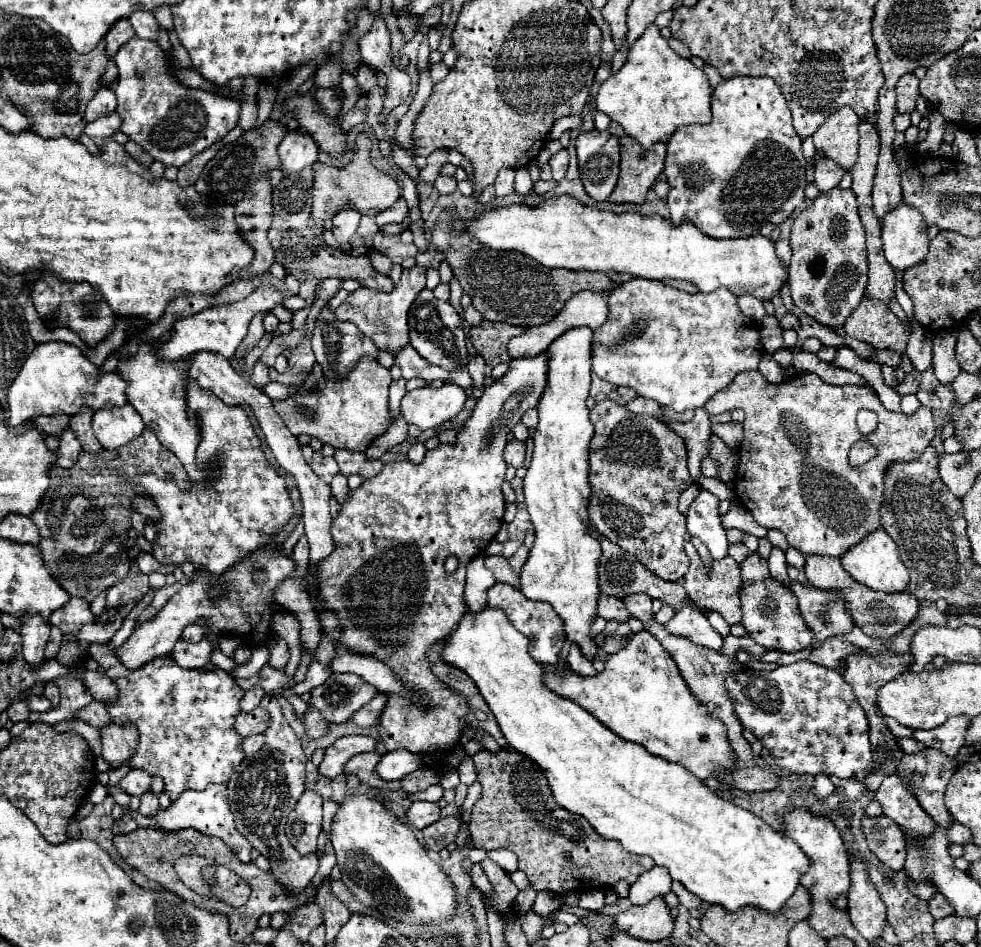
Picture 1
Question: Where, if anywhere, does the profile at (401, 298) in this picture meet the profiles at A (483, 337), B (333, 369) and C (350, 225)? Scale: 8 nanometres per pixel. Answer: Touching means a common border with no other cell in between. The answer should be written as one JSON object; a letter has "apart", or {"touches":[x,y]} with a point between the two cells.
{"A":"apart","B":{"touches":[357,327]},"C":"apart"}

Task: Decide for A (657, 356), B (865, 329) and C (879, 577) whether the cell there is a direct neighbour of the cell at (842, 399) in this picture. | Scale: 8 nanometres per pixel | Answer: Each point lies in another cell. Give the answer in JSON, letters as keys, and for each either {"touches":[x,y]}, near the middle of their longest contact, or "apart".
{"A":{"touches":[728,384]},"B":"apart","C":{"touches":[859,540]}}

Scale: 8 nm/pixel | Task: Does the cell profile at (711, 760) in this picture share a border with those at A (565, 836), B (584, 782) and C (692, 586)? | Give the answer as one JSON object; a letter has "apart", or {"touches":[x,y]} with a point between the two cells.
{"A":"apart","B":{"touches":[623,736]},"C":"apart"}

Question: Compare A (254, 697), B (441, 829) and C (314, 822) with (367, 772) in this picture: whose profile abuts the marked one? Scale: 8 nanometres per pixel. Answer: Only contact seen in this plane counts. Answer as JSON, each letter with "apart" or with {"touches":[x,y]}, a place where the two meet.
{"A":"apart","B":"apart","C":"apart"}

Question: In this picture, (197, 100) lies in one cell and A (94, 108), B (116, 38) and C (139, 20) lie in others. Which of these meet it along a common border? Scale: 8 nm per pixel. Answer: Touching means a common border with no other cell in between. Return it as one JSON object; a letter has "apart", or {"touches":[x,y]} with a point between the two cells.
{"A":{"touches":[115,97]},"B":{"touches":[123,44]},"C":{"touches":[145,38]}}

